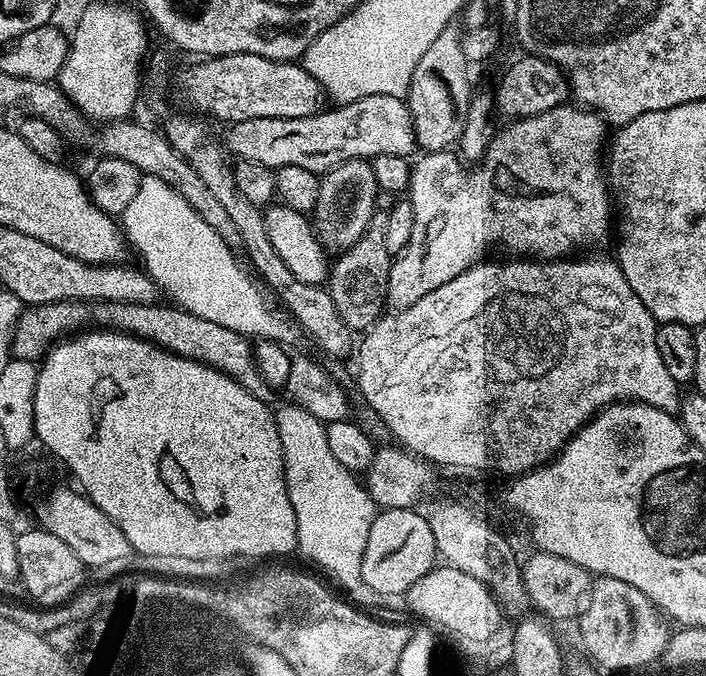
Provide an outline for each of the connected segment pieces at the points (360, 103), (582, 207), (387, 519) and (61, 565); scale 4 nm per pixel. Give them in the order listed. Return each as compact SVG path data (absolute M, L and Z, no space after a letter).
M374 94L373 97L358 98L357 101L352 101L349 104L341 104L332 107L334 109L327 110L323 109L316 112L314 115L308 115L306 118L296 118L296 119L270 119L270 118L252 118L235 121L229 128L231 128L226 136L224 137L225 149L235 157L241 160L258 162L259 165L265 165L270 169L281 168L282 166L299 166L304 170L310 170L311 173L317 176L324 175L334 166L341 165L342 162L352 160L352 159L367 159L373 160L380 155L392 155L394 157L411 157L413 150L417 149L416 135L414 134L412 118L409 114L408 105L405 103L401 97L398 96L387 96L386 94Z
M572 102L559 104L556 108L546 110L537 116L526 116L511 121L509 128L504 128L495 133L488 144L484 156L471 170L463 172L462 161L455 151L445 150L443 152L429 152L421 155L421 160L411 165L411 183L406 189L406 198L412 204L414 210L414 231L410 234L410 242L396 255L389 266L389 280L387 290L387 303L393 309L399 310L406 306L414 306L418 298L426 298L430 290L438 290L438 286L446 286L450 278L458 278L466 270L470 270L476 264L481 263L489 255L491 248L501 244L508 254L523 254L528 258L538 260L559 260L571 257L579 248L596 248L608 240L608 227L612 224L613 201L610 199L610 189L606 179L605 169L602 167L602 153L606 148L606 136L604 140L604 128L606 124L595 111L584 106L577 106Z
M386 508L377 511L370 526L370 538L366 540L366 554L362 556L362 581L369 584L380 596L403 597L437 563L438 553L434 542L434 530L427 515L416 508Z
M33 526L29 532L20 532L16 537L18 546L18 581L28 591L29 601L40 606L67 604L81 591L86 569L83 562L58 538L46 529Z

